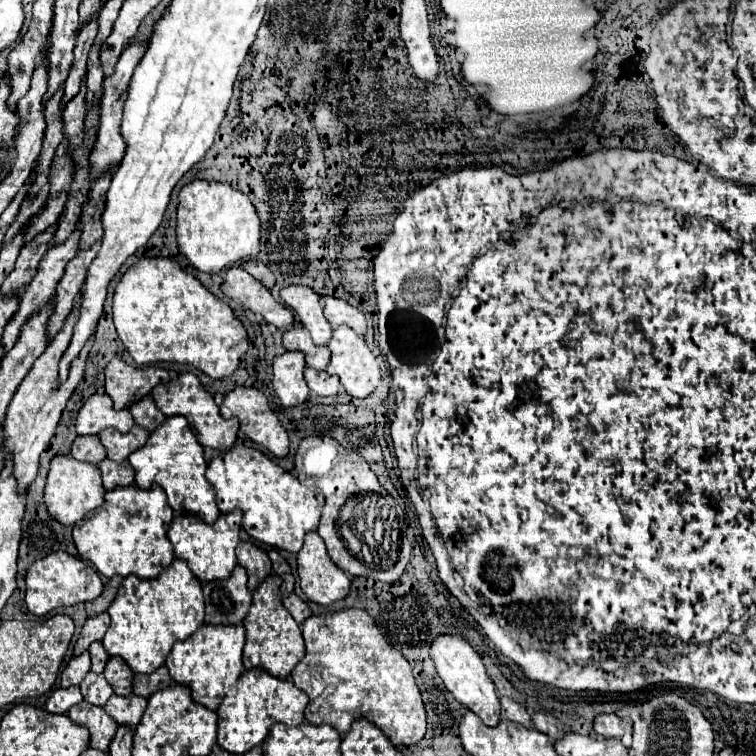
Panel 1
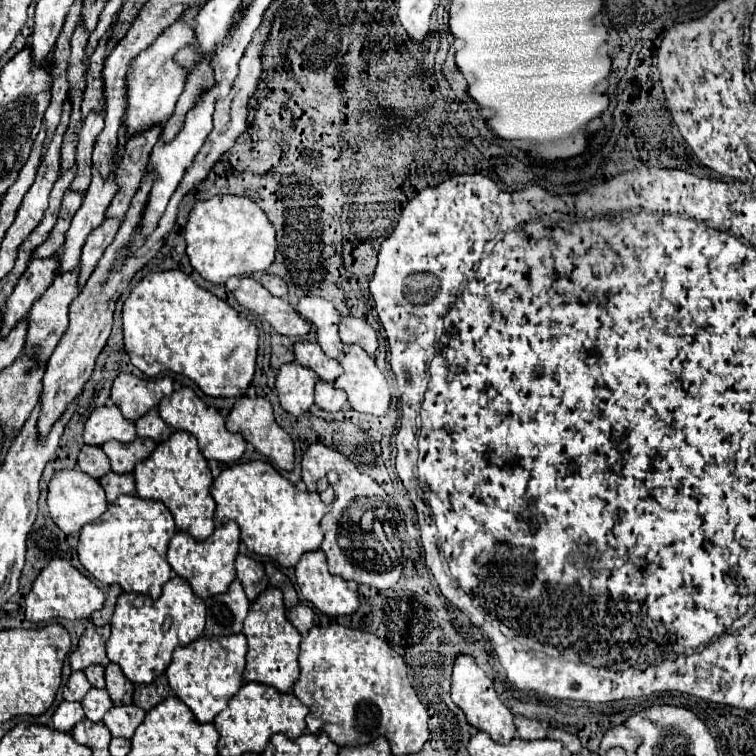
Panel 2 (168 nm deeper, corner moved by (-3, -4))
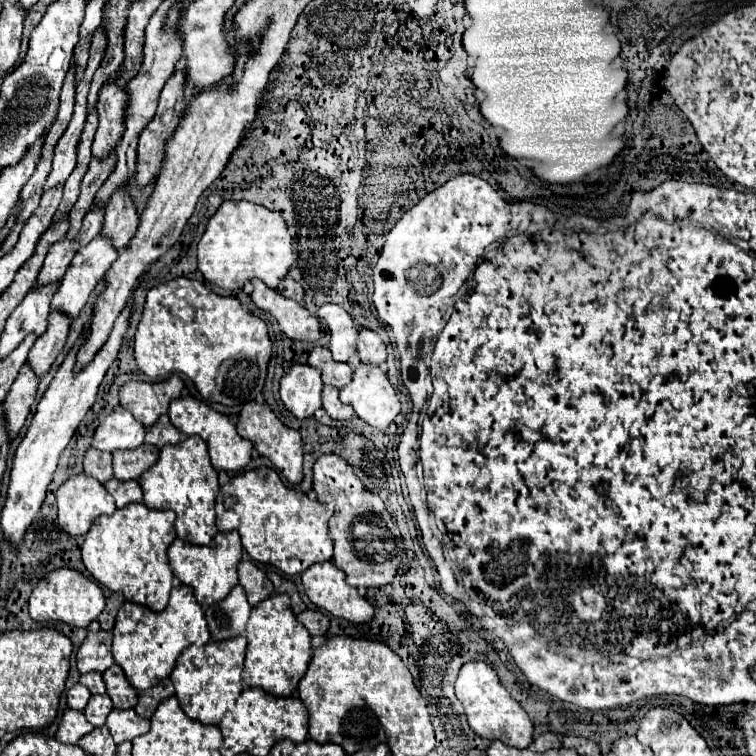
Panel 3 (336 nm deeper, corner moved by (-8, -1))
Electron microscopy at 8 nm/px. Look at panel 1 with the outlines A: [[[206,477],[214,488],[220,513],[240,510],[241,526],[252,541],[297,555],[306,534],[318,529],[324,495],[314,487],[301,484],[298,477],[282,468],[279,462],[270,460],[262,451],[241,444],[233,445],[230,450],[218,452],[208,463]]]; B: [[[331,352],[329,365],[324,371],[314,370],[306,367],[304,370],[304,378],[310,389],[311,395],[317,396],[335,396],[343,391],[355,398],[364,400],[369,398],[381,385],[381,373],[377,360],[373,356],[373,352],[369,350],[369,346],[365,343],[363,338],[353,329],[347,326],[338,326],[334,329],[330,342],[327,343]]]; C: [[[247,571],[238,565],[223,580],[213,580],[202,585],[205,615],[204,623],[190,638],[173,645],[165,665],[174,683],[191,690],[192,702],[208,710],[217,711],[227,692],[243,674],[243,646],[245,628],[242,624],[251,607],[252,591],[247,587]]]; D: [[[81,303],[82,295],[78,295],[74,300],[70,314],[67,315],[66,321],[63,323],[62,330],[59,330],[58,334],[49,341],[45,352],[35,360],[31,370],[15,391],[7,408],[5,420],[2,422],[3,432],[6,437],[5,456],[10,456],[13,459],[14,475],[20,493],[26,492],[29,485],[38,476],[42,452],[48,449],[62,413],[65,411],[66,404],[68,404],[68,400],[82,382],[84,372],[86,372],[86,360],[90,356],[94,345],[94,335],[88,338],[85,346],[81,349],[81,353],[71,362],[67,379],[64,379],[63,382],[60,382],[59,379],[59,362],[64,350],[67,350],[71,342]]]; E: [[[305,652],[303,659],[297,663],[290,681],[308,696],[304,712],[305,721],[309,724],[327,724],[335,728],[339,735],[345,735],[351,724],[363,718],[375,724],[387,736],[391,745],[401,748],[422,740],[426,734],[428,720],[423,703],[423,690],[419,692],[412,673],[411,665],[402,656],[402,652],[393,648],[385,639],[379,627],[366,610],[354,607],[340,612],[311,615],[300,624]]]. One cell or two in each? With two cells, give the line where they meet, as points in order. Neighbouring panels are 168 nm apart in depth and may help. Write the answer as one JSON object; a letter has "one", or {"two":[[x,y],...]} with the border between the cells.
{"A":"one","B":{"two":[[324,370],[338,378],[343,390]]},"C":{"two":[[204,623],[222,625],[241,624]]},"D":"one","E":"one"}

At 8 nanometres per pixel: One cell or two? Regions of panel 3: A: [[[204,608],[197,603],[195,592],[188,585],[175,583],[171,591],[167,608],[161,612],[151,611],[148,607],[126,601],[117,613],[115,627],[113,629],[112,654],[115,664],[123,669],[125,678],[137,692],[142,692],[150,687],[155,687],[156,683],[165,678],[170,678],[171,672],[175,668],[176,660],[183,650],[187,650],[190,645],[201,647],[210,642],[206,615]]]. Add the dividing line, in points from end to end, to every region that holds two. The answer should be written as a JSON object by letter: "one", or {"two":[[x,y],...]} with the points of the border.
{"A":"one"}

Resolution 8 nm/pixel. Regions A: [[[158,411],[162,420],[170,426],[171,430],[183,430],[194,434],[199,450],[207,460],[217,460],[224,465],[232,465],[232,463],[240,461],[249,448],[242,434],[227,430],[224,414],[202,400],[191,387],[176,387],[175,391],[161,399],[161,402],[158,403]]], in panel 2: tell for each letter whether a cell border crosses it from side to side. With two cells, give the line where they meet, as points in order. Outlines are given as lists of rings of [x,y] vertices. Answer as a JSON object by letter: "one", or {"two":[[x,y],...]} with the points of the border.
{"A":"one"}

